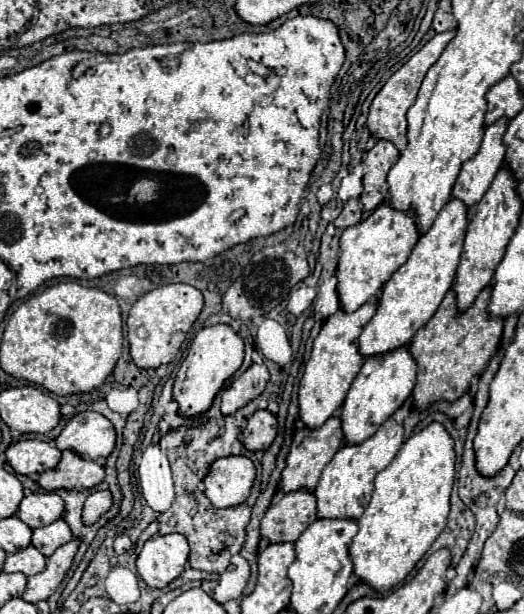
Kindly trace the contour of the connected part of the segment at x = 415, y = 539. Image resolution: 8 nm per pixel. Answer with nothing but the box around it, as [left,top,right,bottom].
[350,423,454,593]

